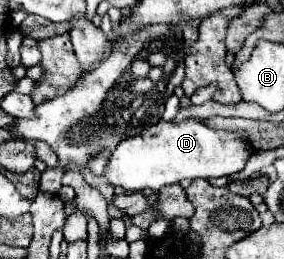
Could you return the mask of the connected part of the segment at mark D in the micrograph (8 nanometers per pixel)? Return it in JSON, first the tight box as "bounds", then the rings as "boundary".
{"bounds":[103,120,253,192],"boundary":[[[159,120],[157,124],[143,130],[139,136],[123,140],[111,152],[103,176],[109,180],[109,184],[121,186],[127,192],[141,192],[145,188],[157,192],[161,186],[177,184],[183,178],[195,180],[231,176],[243,170],[249,154],[253,152],[251,146],[243,140],[245,136],[241,132],[215,132],[209,126],[195,120]]]}

